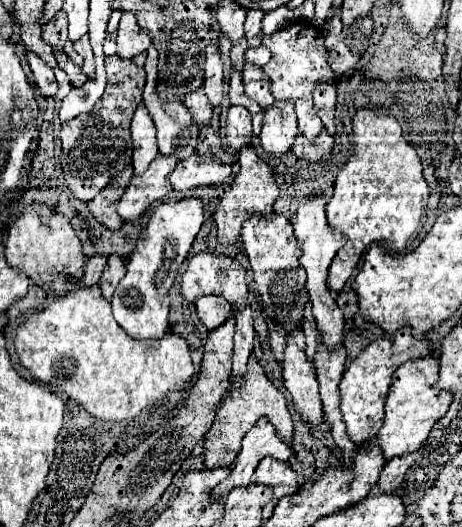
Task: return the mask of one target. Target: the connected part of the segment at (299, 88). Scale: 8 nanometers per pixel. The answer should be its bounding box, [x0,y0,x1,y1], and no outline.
[263,20,335,142]

